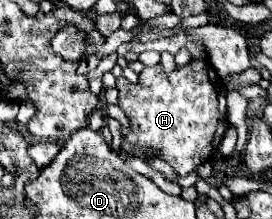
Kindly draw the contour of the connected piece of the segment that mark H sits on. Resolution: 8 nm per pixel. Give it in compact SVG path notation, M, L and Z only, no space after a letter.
M193 58L173 72L165 72L161 64L145 66L137 84L119 84L119 80L125 78L117 78L119 106L131 122L131 128L121 128L127 152L147 160L153 154L145 154L145 150L157 148L157 156L171 164L179 176L191 174L199 164L217 154L217 146L227 130L225 86L207 60Z

